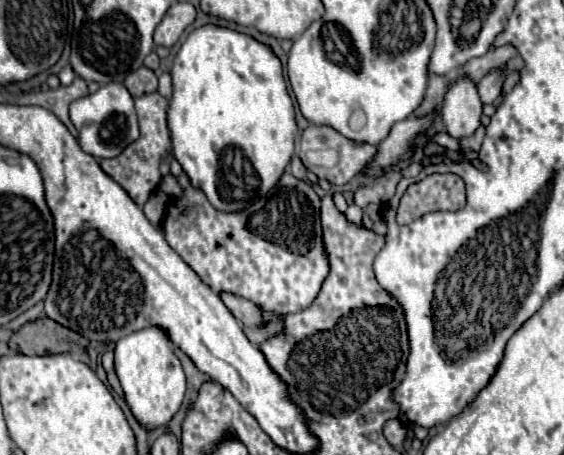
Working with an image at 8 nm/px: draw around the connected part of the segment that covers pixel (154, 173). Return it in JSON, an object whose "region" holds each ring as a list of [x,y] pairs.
{"region":[[[147,93],[147,95],[135,99],[135,109],[137,109],[137,117],[139,117],[141,137],[135,143],[131,143],[115,159],[99,159],[99,165],[109,177],[113,177],[129,193],[129,197],[139,207],[143,207],[145,201],[149,199],[149,195],[159,187],[159,181],[161,181],[159,165],[161,165],[161,159],[171,151],[171,135],[169,135],[169,127],[167,127],[169,101],[165,97],[161,97],[159,93]]]}

